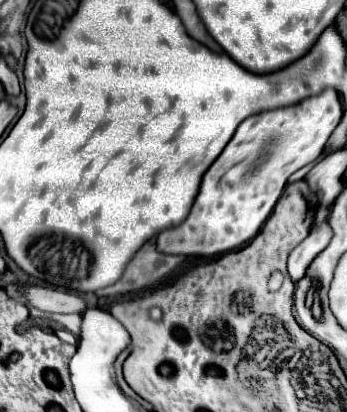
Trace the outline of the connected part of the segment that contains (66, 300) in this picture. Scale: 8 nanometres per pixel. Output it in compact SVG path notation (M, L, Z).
M21 284L27 300L45 312L59 312L59 314L83 314L87 304L83 298L79 298L75 292L67 290L53 290L43 286L25 286Z

